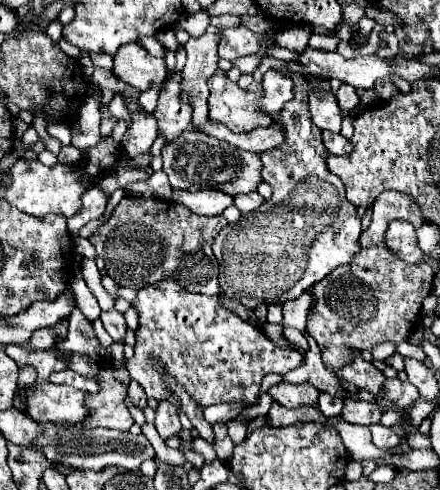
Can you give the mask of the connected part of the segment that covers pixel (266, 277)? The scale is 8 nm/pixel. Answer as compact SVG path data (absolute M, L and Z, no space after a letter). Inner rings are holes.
M306 83L294 87L294 97L288 101L274 121L284 131L284 143L260 153L262 179L274 187L272 197L264 201L252 213L240 217L238 223L226 225L214 241L214 255L220 263L220 289L228 297L240 301L244 307L254 309L258 303L282 305L288 299L300 297L308 287L330 275L338 265L350 263L350 259L362 249L360 235L362 225L358 209L346 199L344 183L340 177L328 171L326 157L330 155L322 143L322 129L314 127L310 111L306 107Z

